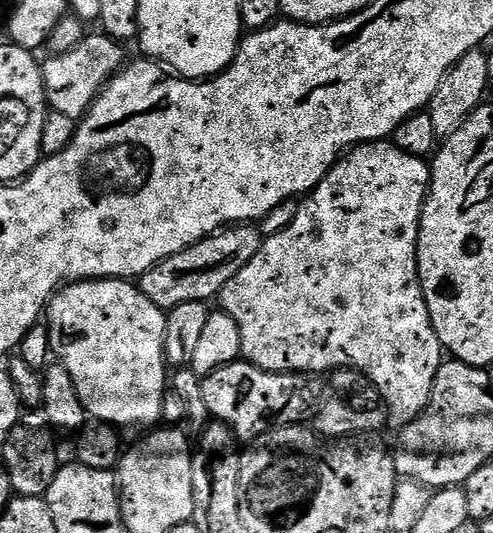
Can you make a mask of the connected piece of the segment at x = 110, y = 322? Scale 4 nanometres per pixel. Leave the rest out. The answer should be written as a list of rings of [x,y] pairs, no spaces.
[[[124,278],[69,282],[49,300],[46,327],[52,356],[74,378],[78,398],[91,419],[111,424],[117,430],[148,430],[161,423],[160,410],[170,384],[170,368],[164,359],[166,312],[154,306],[135,283]]]

